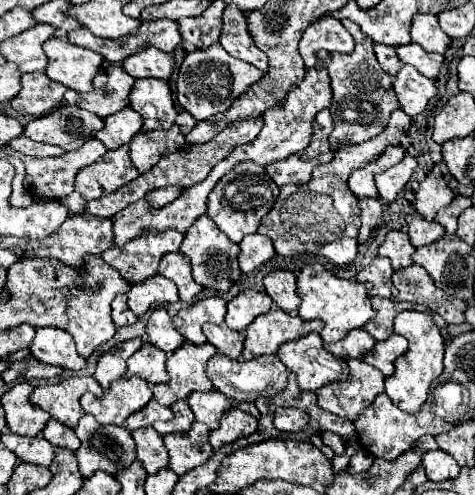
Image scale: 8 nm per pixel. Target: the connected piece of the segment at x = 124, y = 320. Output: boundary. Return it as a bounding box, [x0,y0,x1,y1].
[112,295,138,327]

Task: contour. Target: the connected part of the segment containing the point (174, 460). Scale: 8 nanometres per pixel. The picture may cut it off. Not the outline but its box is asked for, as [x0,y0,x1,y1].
[164,423,212,475]

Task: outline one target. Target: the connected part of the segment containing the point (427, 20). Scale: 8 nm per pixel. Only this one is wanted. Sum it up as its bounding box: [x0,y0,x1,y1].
[410,15,450,53]

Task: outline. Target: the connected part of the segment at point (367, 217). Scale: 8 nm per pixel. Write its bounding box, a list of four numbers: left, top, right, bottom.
[358,197,382,243]

